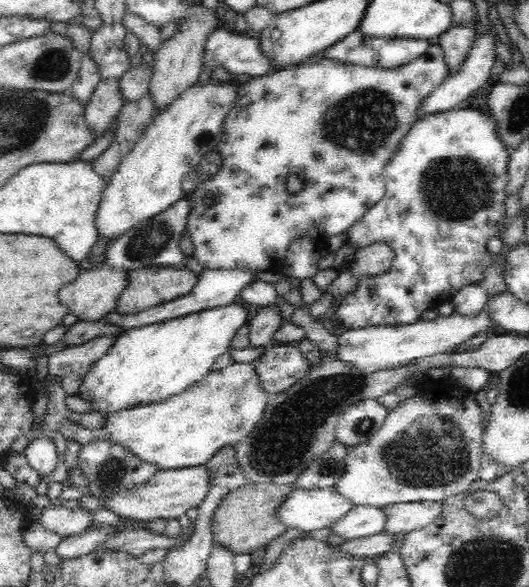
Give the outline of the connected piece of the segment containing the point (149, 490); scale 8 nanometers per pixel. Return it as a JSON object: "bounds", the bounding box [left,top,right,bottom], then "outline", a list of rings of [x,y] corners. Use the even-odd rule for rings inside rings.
{"bounds":[95,466,211,522],"outline":[[[206,466],[168,469],[168,471],[158,469],[145,485],[123,490],[122,494],[104,497],[95,506],[104,507],[119,517],[129,517],[139,522],[149,522],[153,519],[177,519],[188,509],[197,508],[210,489],[211,475]]]}

